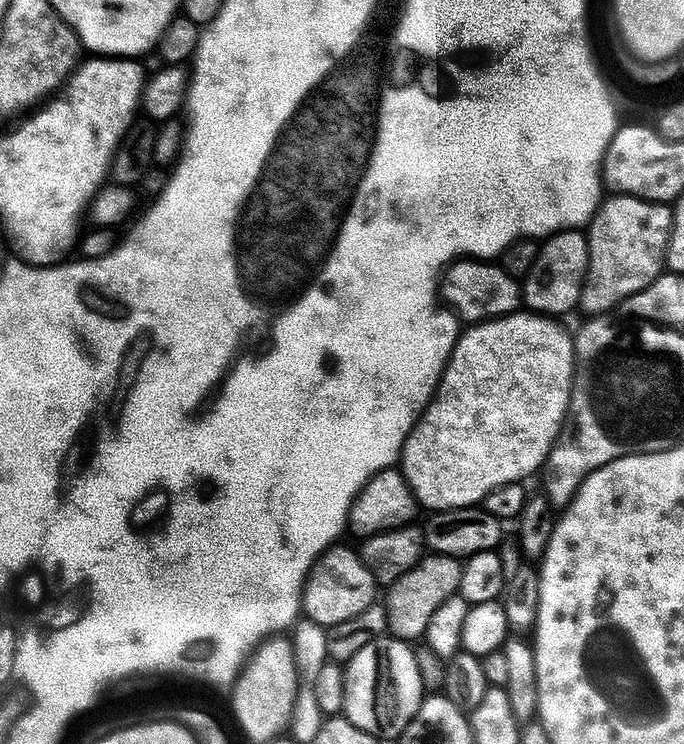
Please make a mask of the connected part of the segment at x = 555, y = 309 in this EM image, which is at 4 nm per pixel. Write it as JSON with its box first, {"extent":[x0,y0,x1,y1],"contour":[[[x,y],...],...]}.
{"extent":[522,230,588,318],"contour":[[[565,230],[557,232],[543,241],[540,256],[534,266],[522,280],[522,300],[531,311],[540,313],[541,316],[564,318],[567,312],[576,312],[580,295],[584,289],[584,280],[588,277],[588,237],[580,230]]]}

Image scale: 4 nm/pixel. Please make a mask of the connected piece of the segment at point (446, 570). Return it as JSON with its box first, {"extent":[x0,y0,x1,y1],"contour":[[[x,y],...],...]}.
{"extent":[386,555,464,641],"contour":[[[425,555],[414,570],[407,572],[387,589],[386,611],[390,617],[388,632],[400,640],[419,641],[430,626],[430,618],[442,610],[442,602],[459,593],[463,573],[464,564],[455,556]]]}

